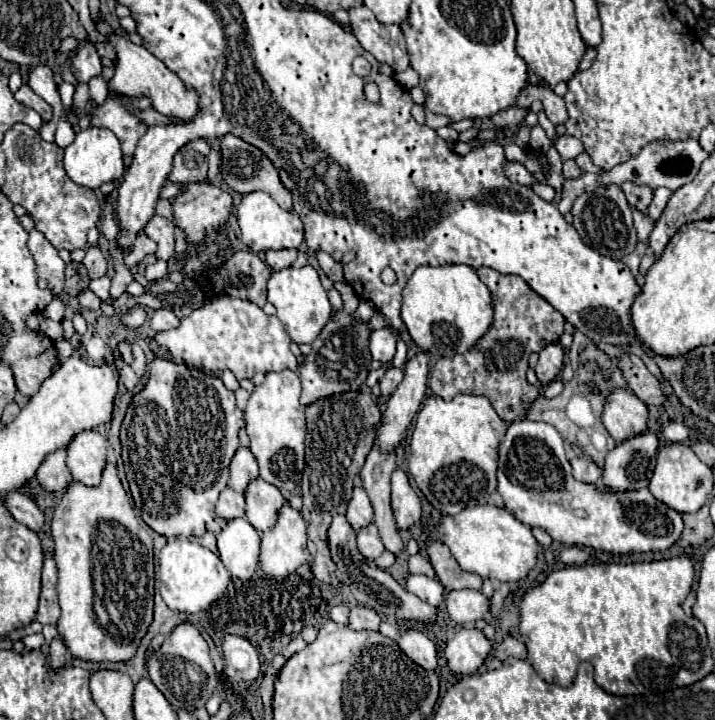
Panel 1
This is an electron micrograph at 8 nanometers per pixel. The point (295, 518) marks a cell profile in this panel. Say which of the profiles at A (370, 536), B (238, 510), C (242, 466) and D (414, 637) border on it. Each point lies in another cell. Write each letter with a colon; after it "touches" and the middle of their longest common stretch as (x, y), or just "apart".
A: apart
B: apart
C: apart
D: apart

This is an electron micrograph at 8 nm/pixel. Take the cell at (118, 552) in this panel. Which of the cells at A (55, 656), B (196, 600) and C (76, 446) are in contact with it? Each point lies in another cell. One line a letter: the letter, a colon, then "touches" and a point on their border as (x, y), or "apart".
A: touches (65, 644)
B: touches (156, 576)
C: touches (92, 486)

